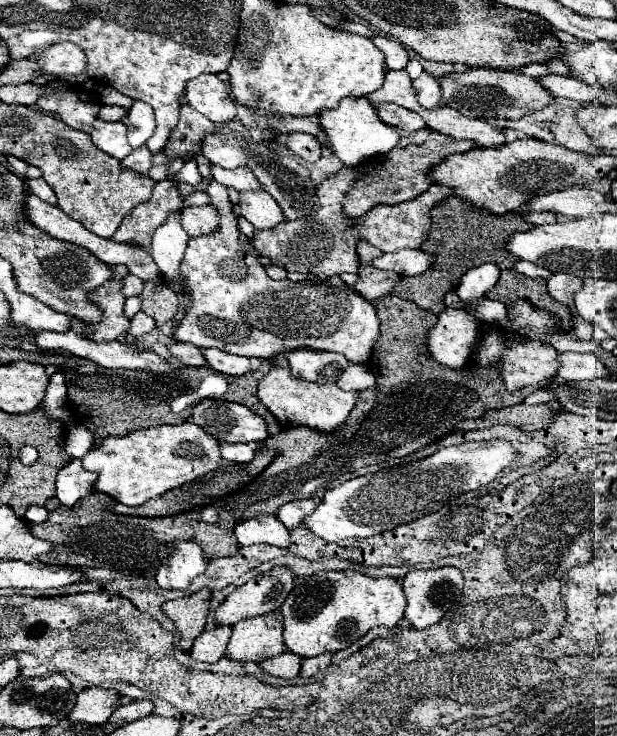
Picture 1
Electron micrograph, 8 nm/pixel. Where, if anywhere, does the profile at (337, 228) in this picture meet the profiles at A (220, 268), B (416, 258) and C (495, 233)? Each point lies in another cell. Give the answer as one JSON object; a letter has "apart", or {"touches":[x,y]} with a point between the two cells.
{"A":{"touches":[326,277]},"B":{"touches":[401,249]},"C":{"touches":[430,219]}}

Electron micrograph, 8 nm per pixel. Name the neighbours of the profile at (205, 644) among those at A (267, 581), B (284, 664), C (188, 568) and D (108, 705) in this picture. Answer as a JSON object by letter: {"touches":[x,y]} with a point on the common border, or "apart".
{"A":{"touches":[225,625]},"B":"apart","C":"apart","D":"apart"}

